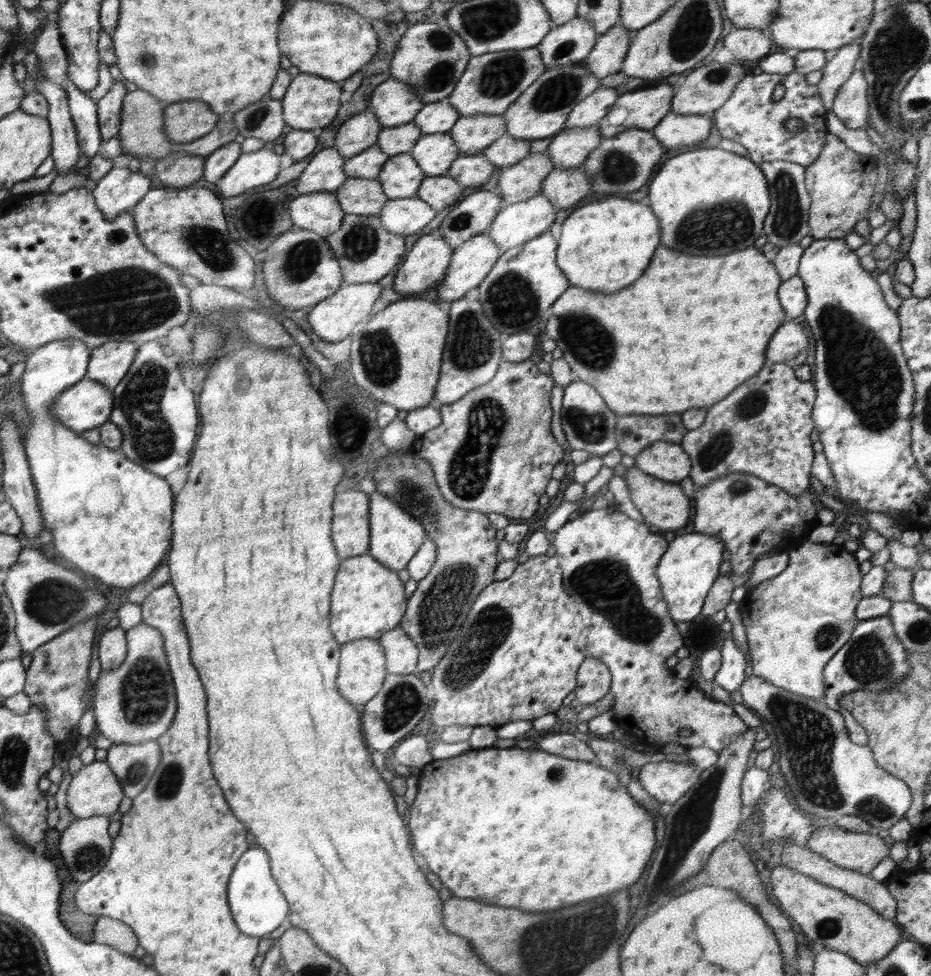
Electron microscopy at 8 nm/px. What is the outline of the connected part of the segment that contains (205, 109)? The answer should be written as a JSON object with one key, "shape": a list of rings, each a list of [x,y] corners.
{"shape":[[[182,101],[165,108],[165,136],[174,144],[192,143],[208,135],[221,116],[214,113],[206,102]]]}

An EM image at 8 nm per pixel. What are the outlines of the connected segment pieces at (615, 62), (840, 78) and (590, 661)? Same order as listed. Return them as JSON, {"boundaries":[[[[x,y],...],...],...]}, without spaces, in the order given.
{"boundaries":[[[[620,22],[610,28],[610,31],[600,35],[590,55],[580,64],[590,76],[602,80],[606,76],[614,75],[620,71],[622,62],[632,40],[630,30],[621,26]]],[[[859,43],[842,46],[836,55],[827,62],[822,71],[822,79],[816,84],[819,90],[819,98],[824,104],[824,110],[831,112],[834,97],[840,87],[850,79],[854,73],[854,65],[859,58],[861,48]]],[[[588,655],[580,664],[577,672],[576,700],[587,706],[600,700],[609,692],[611,672],[603,661]]]]}

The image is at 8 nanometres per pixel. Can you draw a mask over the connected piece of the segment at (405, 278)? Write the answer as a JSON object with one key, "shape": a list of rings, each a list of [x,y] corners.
{"shape":[[[432,233],[421,236],[398,269],[394,292],[421,293],[438,287],[445,279],[452,253],[453,248],[442,236]]]}

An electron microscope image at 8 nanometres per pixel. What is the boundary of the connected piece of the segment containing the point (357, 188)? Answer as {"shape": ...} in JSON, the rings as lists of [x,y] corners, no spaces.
{"shape":[[[365,177],[348,179],[348,182],[344,186],[337,188],[334,193],[346,215],[378,215],[382,207],[390,199],[385,195],[380,181],[377,179],[366,179]]]}

